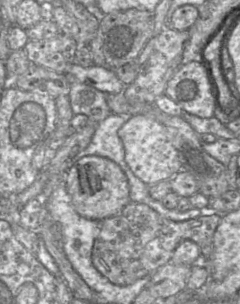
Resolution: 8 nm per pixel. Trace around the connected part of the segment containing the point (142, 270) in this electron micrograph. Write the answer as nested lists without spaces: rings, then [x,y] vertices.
[[[131,201],[115,216],[100,221],[100,232],[92,249],[92,263],[113,284],[127,286],[168,264],[174,250],[184,240],[198,244],[201,255],[209,261],[213,253],[213,236],[223,214],[201,211],[202,215],[197,218],[175,222],[145,204]]]

